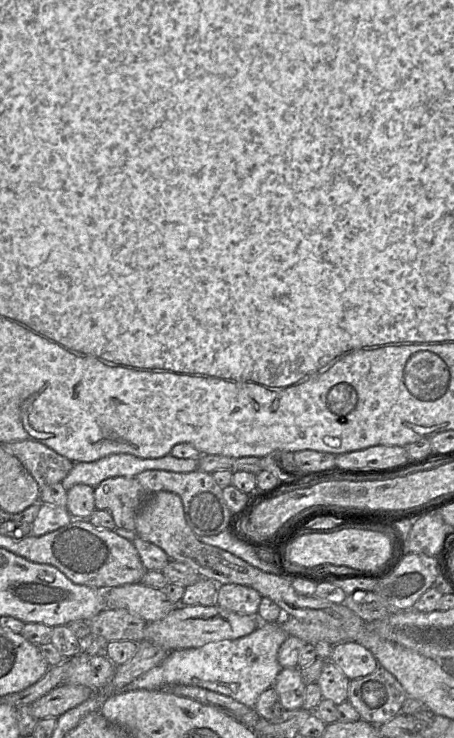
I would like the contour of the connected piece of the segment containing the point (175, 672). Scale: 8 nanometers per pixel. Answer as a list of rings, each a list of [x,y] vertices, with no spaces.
[[[266,622],[261,623],[252,633],[238,639],[171,651],[160,665],[127,684],[124,691],[162,690],[174,685],[196,686],[229,696],[253,708],[261,693],[273,687],[282,669],[278,662],[278,650],[288,637],[289,634],[278,622]]]

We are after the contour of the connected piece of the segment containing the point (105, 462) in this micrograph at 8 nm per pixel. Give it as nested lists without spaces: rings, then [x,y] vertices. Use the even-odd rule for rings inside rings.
[[[111,454],[92,462],[74,463],[68,475],[61,481],[66,492],[76,484],[93,488],[112,477],[136,477],[145,470],[192,472],[198,469],[198,459],[176,458],[168,454],[154,459],[136,457],[132,454]]]

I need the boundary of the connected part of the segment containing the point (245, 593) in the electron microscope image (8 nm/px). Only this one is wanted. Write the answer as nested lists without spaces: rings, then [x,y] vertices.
[[[240,584],[219,585],[217,605],[242,614],[257,615],[262,596],[255,589]]]

